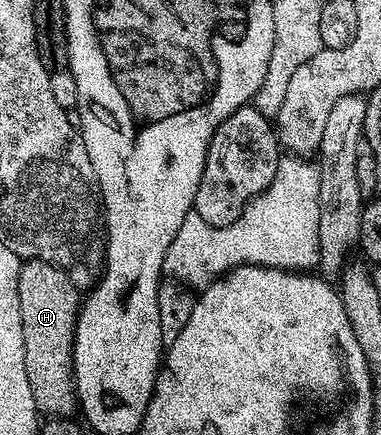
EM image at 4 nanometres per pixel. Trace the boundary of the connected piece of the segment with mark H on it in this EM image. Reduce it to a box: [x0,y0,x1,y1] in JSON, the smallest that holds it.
[18,258,81,418]

